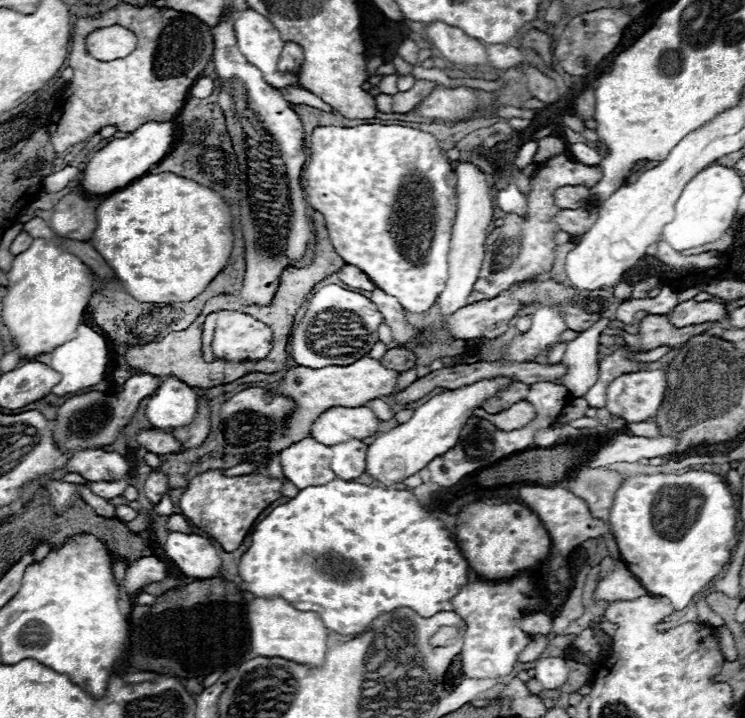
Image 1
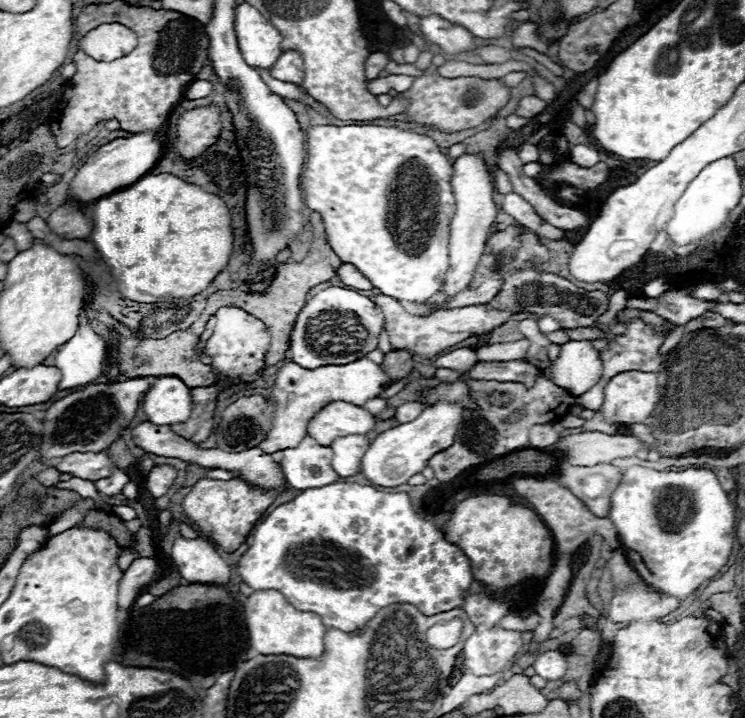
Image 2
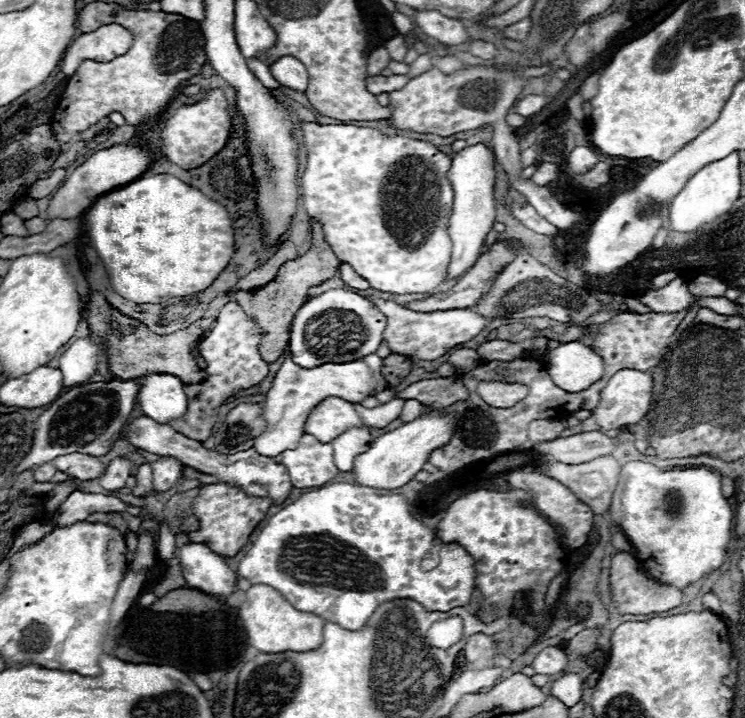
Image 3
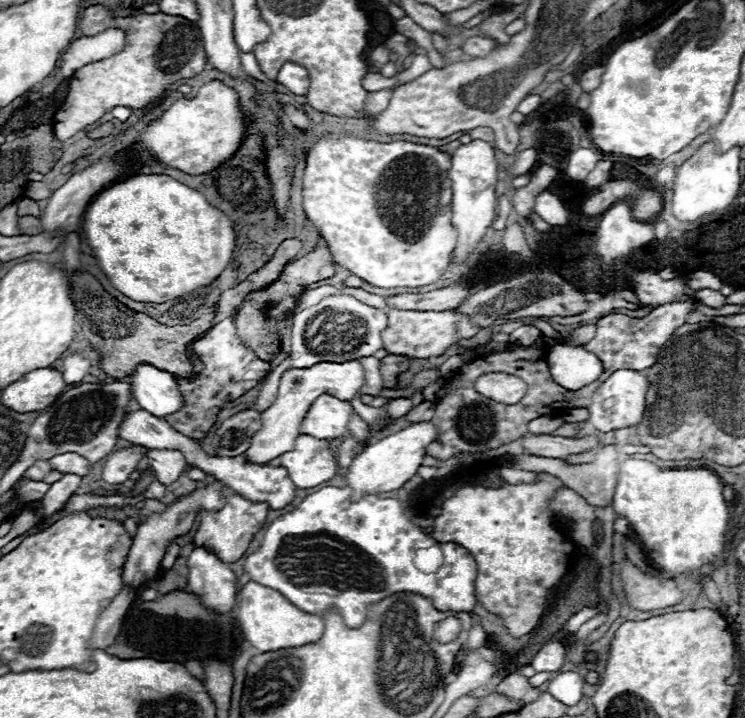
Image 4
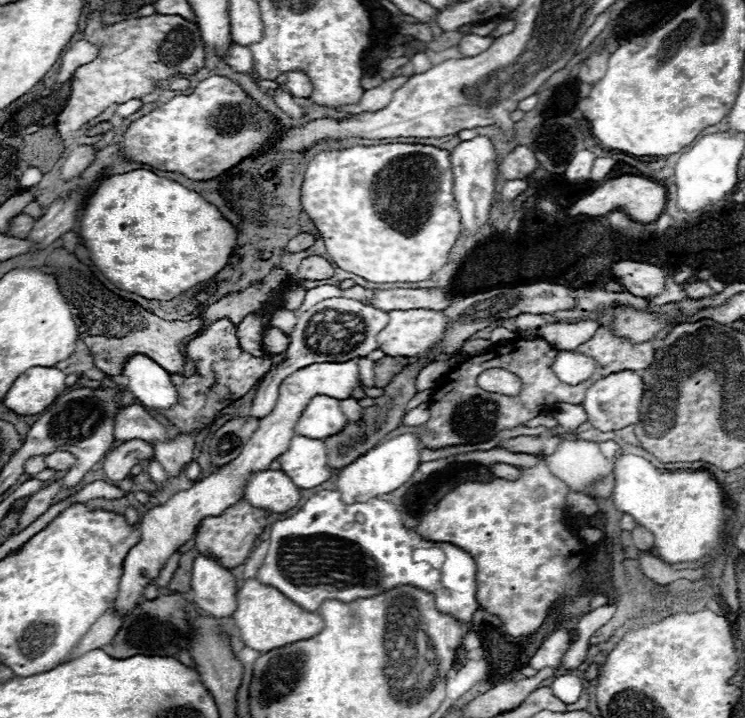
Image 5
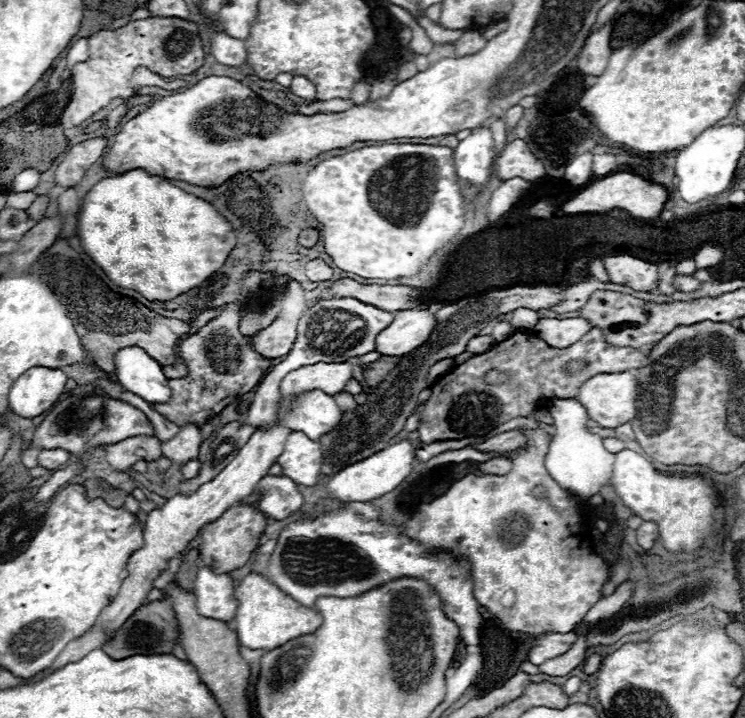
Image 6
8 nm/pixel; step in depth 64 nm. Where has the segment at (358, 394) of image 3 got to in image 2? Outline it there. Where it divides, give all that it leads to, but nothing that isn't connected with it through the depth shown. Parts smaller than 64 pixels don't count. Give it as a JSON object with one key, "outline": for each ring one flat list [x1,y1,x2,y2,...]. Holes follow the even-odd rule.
{"outline":[[360,358,342,366,320,366,314,370,306,370,294,362,286,362,274,380,270,400,276,404,272,428,266,432,264,440,258,444,266,454,274,454,278,450,296,448,300,440,306,436,306,424,312,416,332,400,344,400,354,406,362,406,368,398,378,396,390,386,390,378,382,372,380,366,370,362,368,358]]}

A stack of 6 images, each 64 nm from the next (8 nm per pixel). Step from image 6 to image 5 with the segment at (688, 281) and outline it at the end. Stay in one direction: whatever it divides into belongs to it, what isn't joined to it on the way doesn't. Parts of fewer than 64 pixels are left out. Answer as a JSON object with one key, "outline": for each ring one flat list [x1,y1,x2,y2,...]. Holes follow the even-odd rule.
{"outline":[[684,282,680,288,690,296,690,298,702,298,702,296,712,296,714,290,706,282]]}

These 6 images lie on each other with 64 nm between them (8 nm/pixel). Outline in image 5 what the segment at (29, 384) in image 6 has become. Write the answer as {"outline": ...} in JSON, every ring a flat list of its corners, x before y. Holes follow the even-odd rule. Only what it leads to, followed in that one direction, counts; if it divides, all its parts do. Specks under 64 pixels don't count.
{"outline":[[30,368,12,384,4,404,20,416,40,414,66,390,64,378,58,368]]}

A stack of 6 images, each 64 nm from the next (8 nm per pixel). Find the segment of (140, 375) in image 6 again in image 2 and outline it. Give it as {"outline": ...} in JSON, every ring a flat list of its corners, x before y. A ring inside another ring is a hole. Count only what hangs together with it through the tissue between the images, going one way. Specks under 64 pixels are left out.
{"outline":[[158,376,142,396,142,408,152,424,184,422,192,414,190,388,176,376]]}

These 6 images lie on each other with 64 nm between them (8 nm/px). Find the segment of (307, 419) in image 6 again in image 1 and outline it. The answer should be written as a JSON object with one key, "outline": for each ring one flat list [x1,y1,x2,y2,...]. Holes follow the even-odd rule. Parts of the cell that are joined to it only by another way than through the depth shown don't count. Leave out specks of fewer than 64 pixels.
{"outline":[[332,406,322,412,310,426,310,436,324,446,332,446,350,438,364,440,378,432,378,418,368,406,346,408]]}

